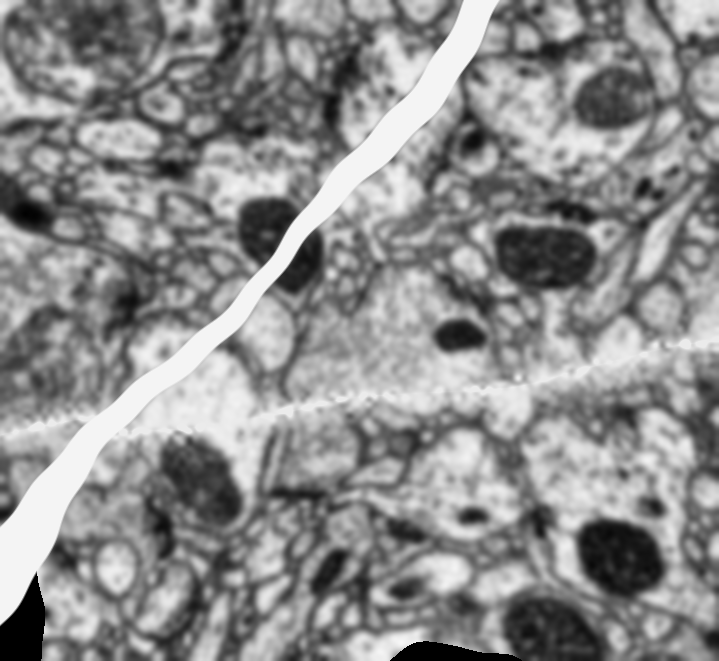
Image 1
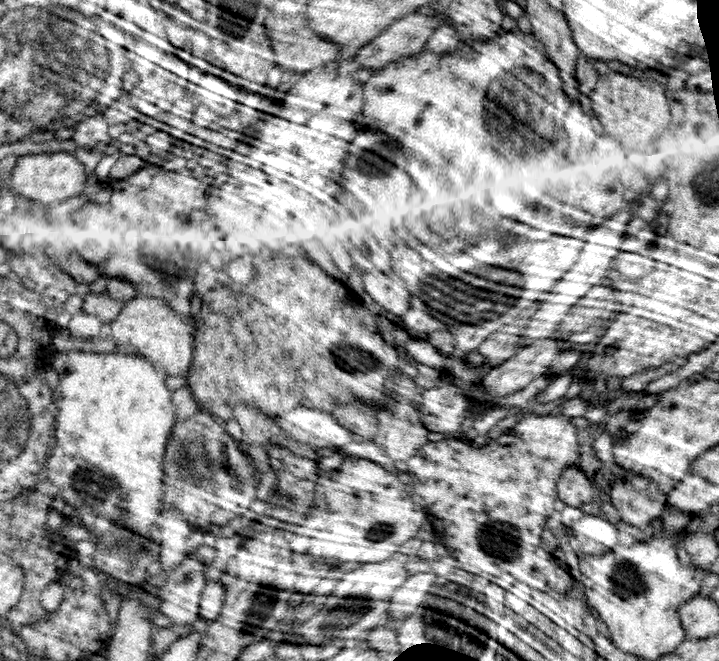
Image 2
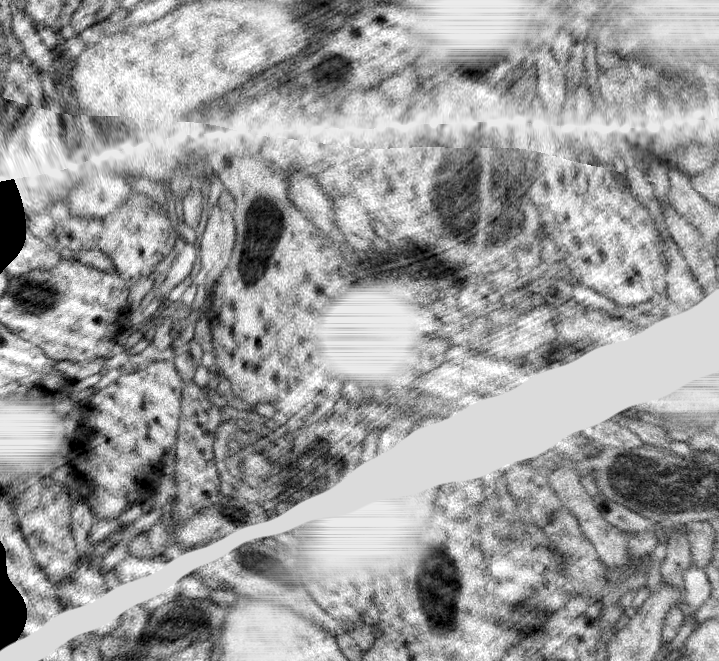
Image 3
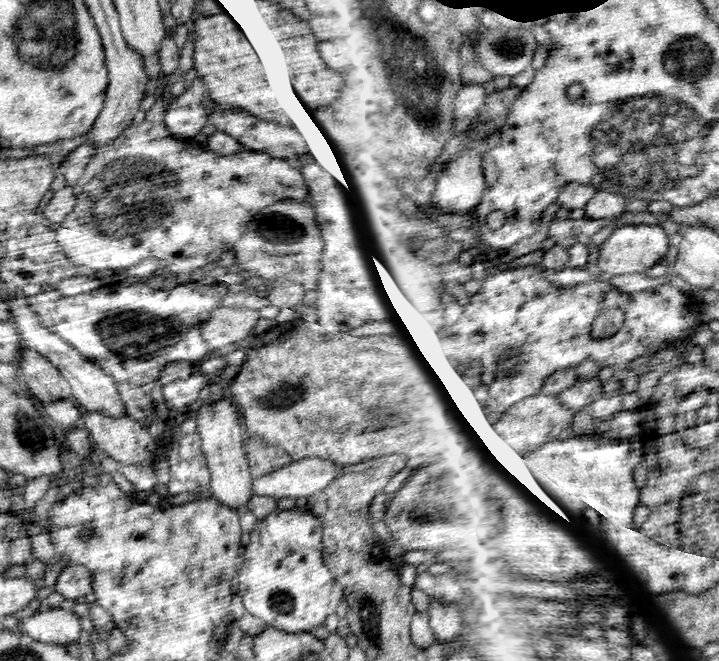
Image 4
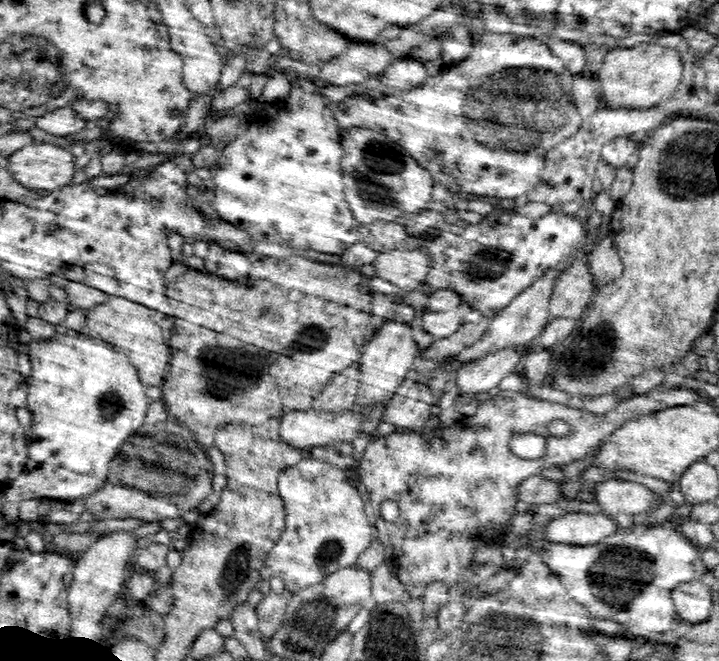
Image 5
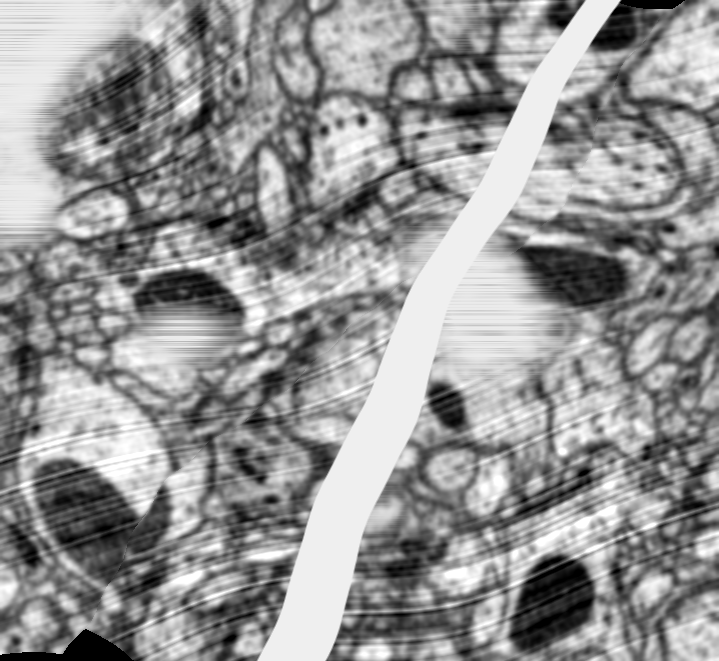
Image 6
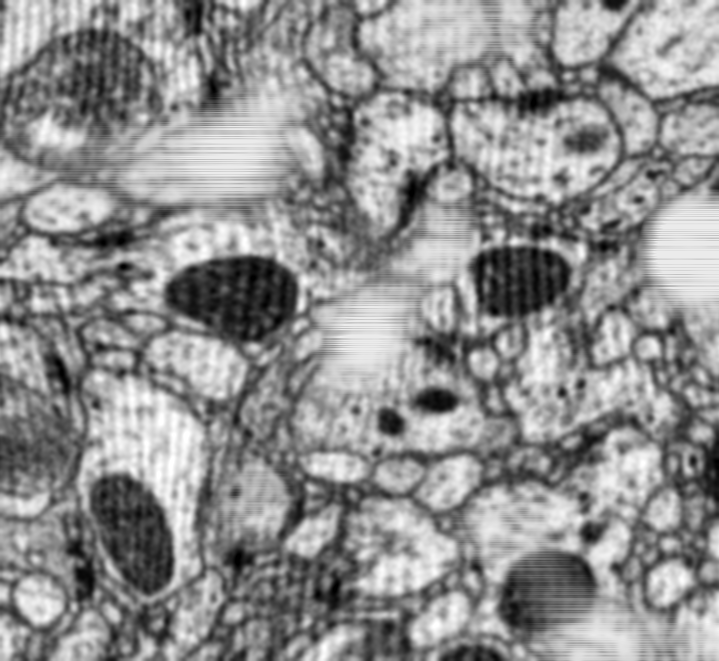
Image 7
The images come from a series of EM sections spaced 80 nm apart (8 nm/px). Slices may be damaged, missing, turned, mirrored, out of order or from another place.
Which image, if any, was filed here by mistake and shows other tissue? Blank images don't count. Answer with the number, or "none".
3

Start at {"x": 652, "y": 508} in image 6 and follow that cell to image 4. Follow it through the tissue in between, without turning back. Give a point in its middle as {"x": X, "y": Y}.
{"x": 74, "y": 582}

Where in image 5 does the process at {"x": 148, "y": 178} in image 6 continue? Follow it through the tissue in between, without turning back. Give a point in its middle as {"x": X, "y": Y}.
{"x": 63, "y": 122}

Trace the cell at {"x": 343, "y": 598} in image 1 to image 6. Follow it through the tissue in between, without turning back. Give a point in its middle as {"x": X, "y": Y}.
{"x": 249, "y": 640}

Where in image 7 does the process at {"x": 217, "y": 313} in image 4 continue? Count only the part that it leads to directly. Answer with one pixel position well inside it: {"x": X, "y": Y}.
{"x": 442, "y": 309}

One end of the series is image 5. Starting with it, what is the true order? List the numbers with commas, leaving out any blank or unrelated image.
5, 4, 2, 1, 7, 6

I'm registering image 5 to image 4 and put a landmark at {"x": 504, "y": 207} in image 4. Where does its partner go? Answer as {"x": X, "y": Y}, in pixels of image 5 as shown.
{"x": 168, "y": 105}

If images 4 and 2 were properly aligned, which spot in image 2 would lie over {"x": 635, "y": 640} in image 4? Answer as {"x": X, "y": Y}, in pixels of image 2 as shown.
{"x": 57, "y": 571}

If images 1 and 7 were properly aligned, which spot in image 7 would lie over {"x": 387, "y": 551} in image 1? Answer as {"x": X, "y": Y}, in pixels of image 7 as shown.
{"x": 297, "y": 625}

